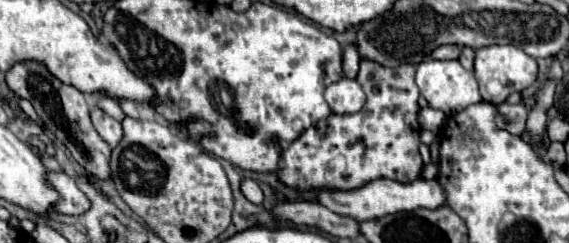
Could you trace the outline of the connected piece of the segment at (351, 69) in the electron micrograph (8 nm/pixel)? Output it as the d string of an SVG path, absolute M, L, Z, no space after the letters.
M348 45L348 47L344 49L344 53L346 53L346 71L344 71L344 75L346 75L348 79L354 79L356 73L358 73L360 55L356 55L356 49L354 49L352 45Z

